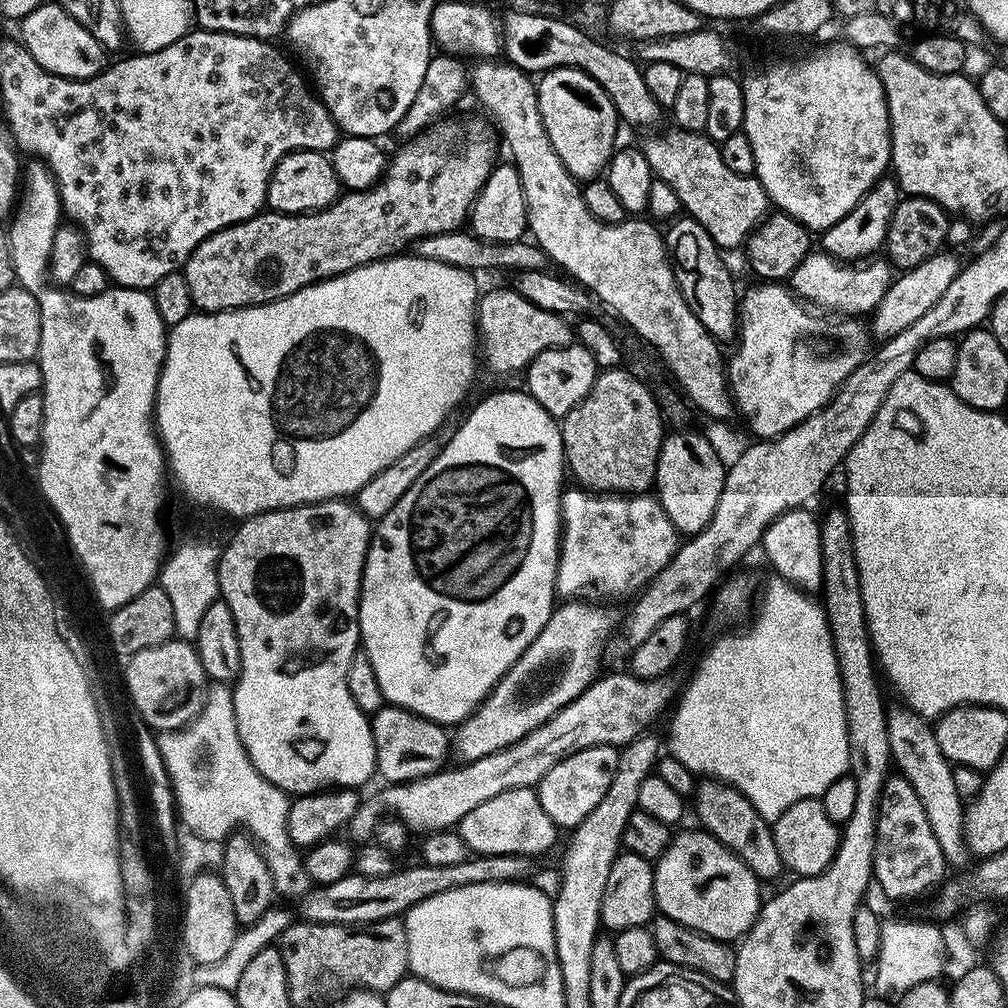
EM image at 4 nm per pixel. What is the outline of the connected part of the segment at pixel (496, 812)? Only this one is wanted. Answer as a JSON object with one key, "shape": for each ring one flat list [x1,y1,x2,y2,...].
{"shape":[[515,788,506,790,490,802,482,802,475,810,470,810,460,819,458,825,460,837,464,845,473,853,489,856,490,854,514,854,536,858,539,852,544,852,556,840,558,826,542,810,539,795,532,788]]}

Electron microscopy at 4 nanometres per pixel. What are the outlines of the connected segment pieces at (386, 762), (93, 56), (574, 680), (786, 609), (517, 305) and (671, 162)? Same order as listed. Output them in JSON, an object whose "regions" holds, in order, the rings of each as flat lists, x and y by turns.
{"regions":[[[385,703,383,708,371,713,370,723,372,737,376,747,376,772,388,784,405,784,418,778,433,776,445,767,444,759,450,756,450,732,443,724,435,724,425,716,414,714,405,708,397,708,395,704]],[[45,2,38,6,32,13,26,14,24,19,19,21,19,39,22,41,25,50,32,55,34,62,42,66,47,72,52,72,55,76,65,76,71,80,85,80,91,76,96,76,106,67,106,50,66,10,60,8,59,3]],[[572,598,567,602,564,602,564,605,553,607,552,617,546,622,546,626,542,626,542,630,538,634,538,638,534,638,534,642,530,642,530,646,527,648,524,653,518,658,518,662,514,662,514,666,510,670,506,670,506,674,500,679,499,682,492,687,491,694,484,699,476,707,476,711,472,715,468,716,465,720,461,720,458,727,454,732,454,752,456,752,461,757,461,761,467,762,469,760,477,760,482,758,486,754,494,754,498,750,502,750,506,746,510,746,514,742,518,742,526,734,533,732,538,726,542,726,553,716,558,714,565,708,570,702,574,702,574,698,578,698,587,688,598,679,601,675,602,669,600,669,600,659,604,656,604,647,608,644,608,639,612,636,612,616,604,608,599,608,596,604,583,604,585,601,580,598]],[[779,578,772,581,764,588,764,605,757,607,754,612,756,621,745,632,728,632,721,640,716,640,708,648,708,653,700,660,684,697,675,705,672,716,672,748,671,755,682,762,694,774,703,774,708,778,715,778,725,784,737,788,746,799,758,810,762,819,774,822,790,805,799,800,810,800,823,797,824,791,832,785,836,779,849,771,848,763,848,727,846,726,846,714,844,713,844,691,840,685,840,671,836,661,834,642,830,634,828,619,823,607,816,604,809,593,803,592,793,584,787,584]],[[515,287,492,288,488,293,481,295,476,310,476,322,479,335,482,337,482,360,489,364,496,372,520,372,527,369,528,363,538,354,548,348,564,348,573,339,574,332,566,321,560,317,561,313,541,307,533,300,528,300]],[[672,130,666,136,656,136,642,144,653,177,674,189,681,209,712,235,713,242,720,250,736,248,739,244,741,247,769,211,770,201,764,187,755,175,743,176,728,169,726,162,722,162,719,143,711,140,703,131]]]}

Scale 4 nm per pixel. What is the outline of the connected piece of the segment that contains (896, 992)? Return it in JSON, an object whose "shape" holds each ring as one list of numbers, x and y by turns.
{"shape":[[884,920,880,927,879,948,880,952,876,959,877,966,874,978,874,986,878,990,877,995,887,1000,897,1000,910,987,918,982,939,979,944,974,946,962,944,938,941,927,934,922,914,922,912,920]]}

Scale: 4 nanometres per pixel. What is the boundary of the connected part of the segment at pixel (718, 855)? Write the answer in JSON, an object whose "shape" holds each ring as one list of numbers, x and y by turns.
{"shape":[[677,831,668,843,666,851,655,861,654,894,659,915,674,918,674,922,682,922,682,926,693,928,695,932,701,932,715,940,739,941,752,929,752,924,760,912,761,881,756,879,755,874,746,866,746,862,737,858,726,845,715,840,709,832,695,831]]}

